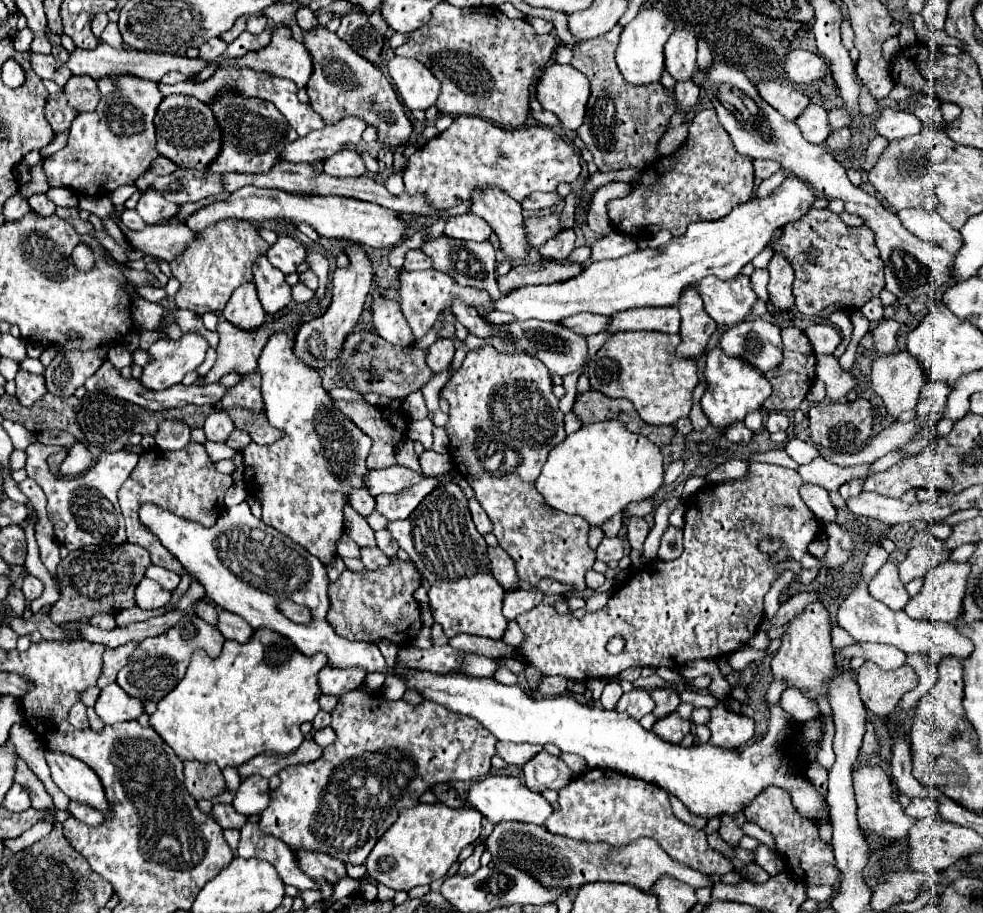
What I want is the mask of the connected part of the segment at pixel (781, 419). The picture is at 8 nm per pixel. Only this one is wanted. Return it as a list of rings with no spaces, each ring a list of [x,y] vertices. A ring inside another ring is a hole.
[[[780,411],[770,413],[770,415],[768,415],[768,419],[766,419],[766,429],[768,429],[770,433],[786,431],[786,429],[788,429],[788,425],[790,425],[788,415],[786,415],[786,413],[780,413]]]

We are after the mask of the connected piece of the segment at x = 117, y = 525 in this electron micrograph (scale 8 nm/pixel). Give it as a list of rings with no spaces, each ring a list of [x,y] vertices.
[[[32,443],[26,453],[26,471],[28,477],[34,479],[48,499],[48,517],[54,525],[54,535],[58,543],[62,543],[68,551],[80,549],[84,545],[122,545],[126,541],[126,525],[124,515],[118,505],[118,489],[122,481],[132,473],[138,463],[138,453],[132,449],[120,449],[116,453],[104,453],[96,459],[96,463],[80,477],[64,479],[54,477],[46,465],[48,455],[56,453],[58,447],[46,447],[42,443]]]

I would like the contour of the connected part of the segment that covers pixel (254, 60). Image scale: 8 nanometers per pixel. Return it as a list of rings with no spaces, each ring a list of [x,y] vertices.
[[[276,27],[270,43],[266,47],[262,47],[258,51],[248,51],[242,57],[224,59],[216,67],[218,69],[244,69],[246,67],[246,69],[252,69],[258,73],[270,73],[274,77],[286,77],[286,79],[292,79],[298,87],[306,87],[310,73],[312,73],[312,57],[306,51],[306,47],[292,37],[292,31],[288,27]]]

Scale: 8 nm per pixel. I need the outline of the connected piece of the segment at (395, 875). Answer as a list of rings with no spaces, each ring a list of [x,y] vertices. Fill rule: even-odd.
[[[420,803],[412,809],[404,809],[368,855],[368,875],[394,891],[410,891],[418,885],[430,885],[444,877],[458,859],[460,851],[480,837],[480,821],[482,815],[470,807],[452,809],[444,803]]]

